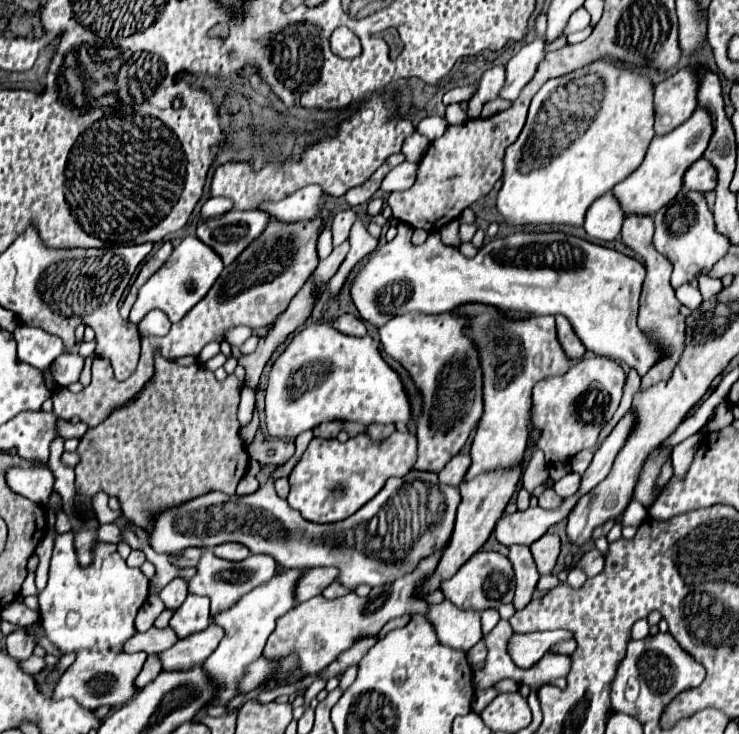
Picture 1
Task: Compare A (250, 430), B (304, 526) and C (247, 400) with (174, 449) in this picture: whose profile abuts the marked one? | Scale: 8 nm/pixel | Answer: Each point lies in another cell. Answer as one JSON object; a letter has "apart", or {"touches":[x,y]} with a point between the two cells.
{"A":{"touches":[241,439]},"B":{"touches":[186,502]},"C":{"touches":[237,409]}}

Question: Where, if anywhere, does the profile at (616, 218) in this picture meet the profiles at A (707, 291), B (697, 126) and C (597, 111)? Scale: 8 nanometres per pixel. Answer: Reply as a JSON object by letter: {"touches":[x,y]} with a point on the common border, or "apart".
{"A":"apart","B":{"touches":[618,204]},"C":{"touches":[592,203]}}

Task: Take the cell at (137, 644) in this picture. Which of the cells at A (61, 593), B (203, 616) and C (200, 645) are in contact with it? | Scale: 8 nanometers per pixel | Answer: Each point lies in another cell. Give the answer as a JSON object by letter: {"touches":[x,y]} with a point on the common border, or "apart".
{"A":{"touches":[135,651]},"B":{"touches":[174,631]},"C":{"touches":[170,646]}}

